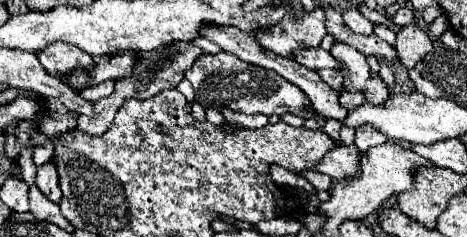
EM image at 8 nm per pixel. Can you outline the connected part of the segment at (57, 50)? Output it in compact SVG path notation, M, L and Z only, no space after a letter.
M52 42L44 50L40 50L36 56L40 64L46 68L46 72L56 78L68 76L74 68L84 68L84 70L94 68L94 60L90 54L64 42Z

